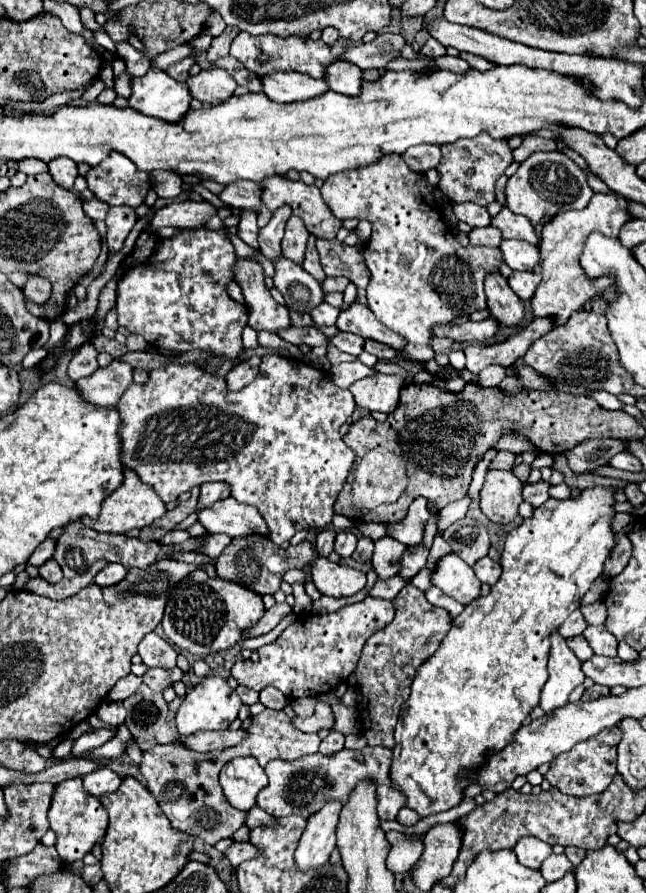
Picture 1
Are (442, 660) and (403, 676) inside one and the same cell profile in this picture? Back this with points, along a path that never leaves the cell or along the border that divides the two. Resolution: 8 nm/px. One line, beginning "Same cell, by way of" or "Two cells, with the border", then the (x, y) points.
Two cells, with the border (394, 730), (397, 726), (402, 706), (409, 698), (411, 685), (418, 668), (435, 654), (441, 641), (449, 633), (453, 618)

